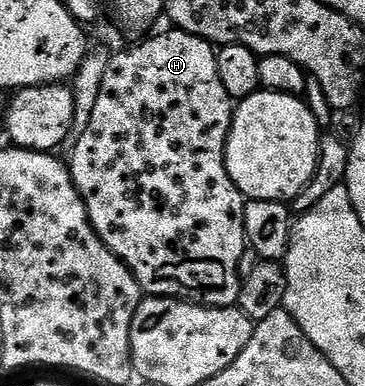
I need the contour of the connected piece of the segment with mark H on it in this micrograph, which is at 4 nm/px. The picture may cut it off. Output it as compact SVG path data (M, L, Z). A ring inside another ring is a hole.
M168 29L154 39L145 39L126 51L112 56L107 65L107 73L103 73L103 86L99 89L99 101L95 101L95 110L91 113L91 121L83 133L76 136L77 144L73 147L73 156L68 156L69 172L80 193L89 214L89 223L93 232L100 237L103 245L115 253L127 265L127 269L137 279L142 292L149 297L180 299L186 303L200 303L203 307L236 307L240 297L243 280L241 258L247 255L245 237L245 204L247 202L241 190L231 181L225 164L225 146L229 140L229 130L233 127L234 100L230 99L227 89L223 89L223 81L219 81L217 68L217 51L214 44L203 37L195 37L186 31Z

